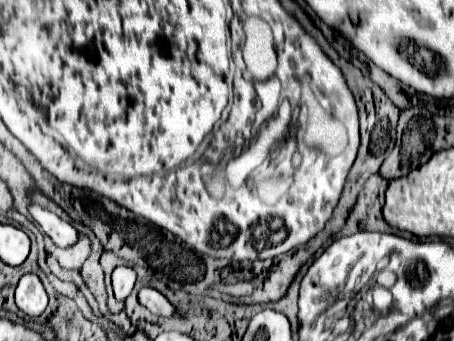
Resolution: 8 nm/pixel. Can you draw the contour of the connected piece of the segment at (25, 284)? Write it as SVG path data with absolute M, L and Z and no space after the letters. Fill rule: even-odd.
M26 274L16 286L16 306L30 318L38 318L48 306L48 294L36 274Z

